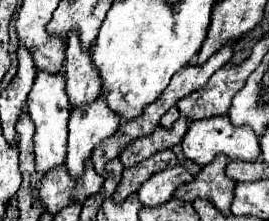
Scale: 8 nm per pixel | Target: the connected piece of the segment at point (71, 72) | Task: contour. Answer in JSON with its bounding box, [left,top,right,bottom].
[63,33,101,107]

